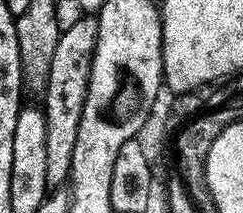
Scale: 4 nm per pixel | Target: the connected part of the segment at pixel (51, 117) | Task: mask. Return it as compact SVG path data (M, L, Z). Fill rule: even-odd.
M84 16L72 24L72 28L61 31L52 52L52 64L48 68L48 84L44 95L46 136L44 140L44 172L50 188L62 188L70 181L72 148L76 148L76 134L80 132L80 116L84 112L84 100L90 83L92 56L96 48L98 20Z

